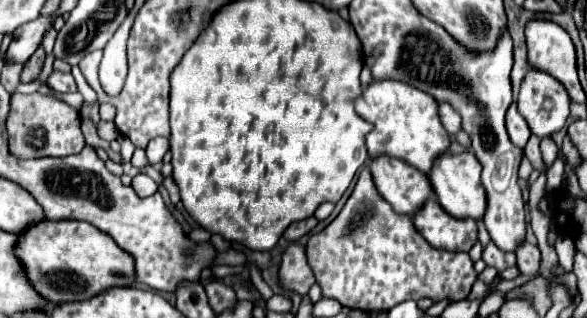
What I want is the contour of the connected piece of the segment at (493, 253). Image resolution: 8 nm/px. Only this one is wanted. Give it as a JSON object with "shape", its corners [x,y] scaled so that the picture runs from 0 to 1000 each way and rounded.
{"shape":[[[833,761],[833,774],[823,786],[823,824],[830,836],[840,836],[847,855],[857,855],[857,849],[877,836],[877,799],[853,792],[853,786],[847,786],[847,774],[840,774],[840,761]]]}

